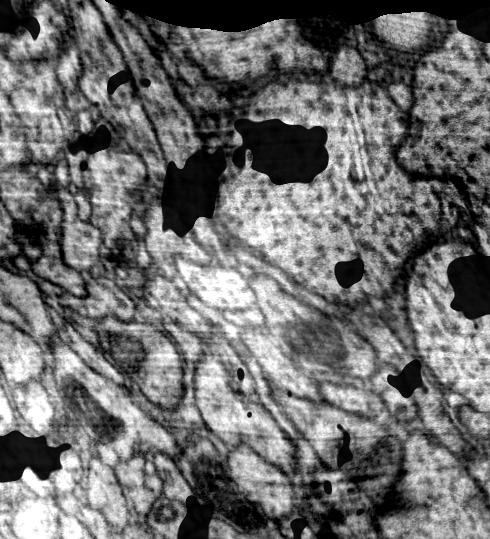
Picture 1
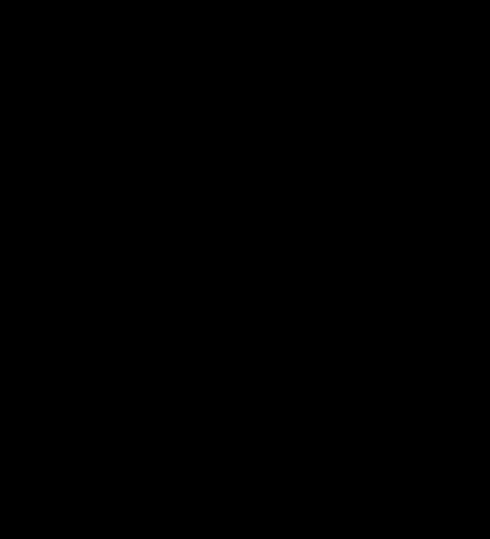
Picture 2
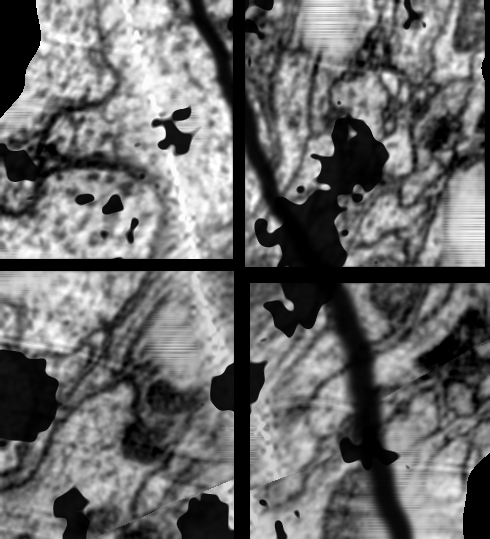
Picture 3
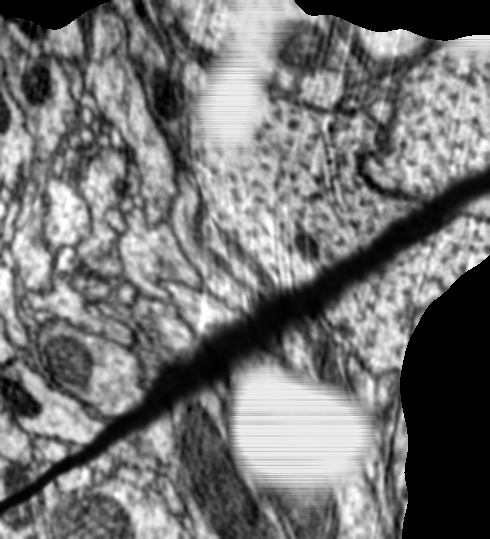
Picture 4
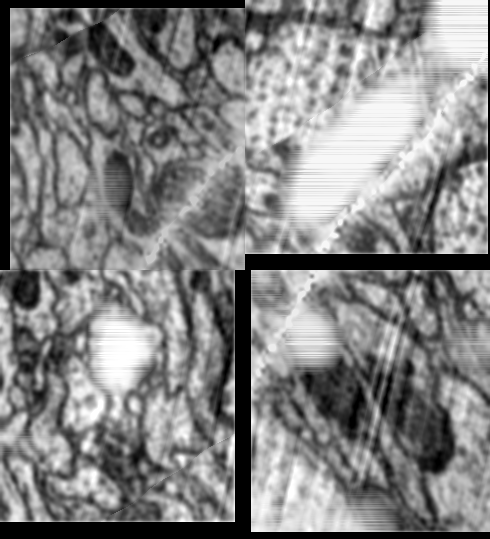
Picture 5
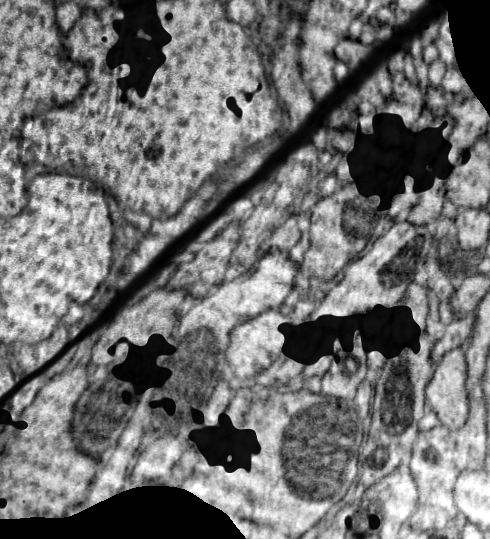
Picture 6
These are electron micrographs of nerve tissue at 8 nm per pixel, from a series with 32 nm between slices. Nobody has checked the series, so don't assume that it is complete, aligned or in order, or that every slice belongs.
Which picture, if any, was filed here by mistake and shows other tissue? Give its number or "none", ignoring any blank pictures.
none

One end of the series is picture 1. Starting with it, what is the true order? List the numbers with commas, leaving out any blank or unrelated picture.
1, 3, 5, 6, 4

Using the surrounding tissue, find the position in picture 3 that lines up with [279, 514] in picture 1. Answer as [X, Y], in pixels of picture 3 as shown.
[322, 432]

